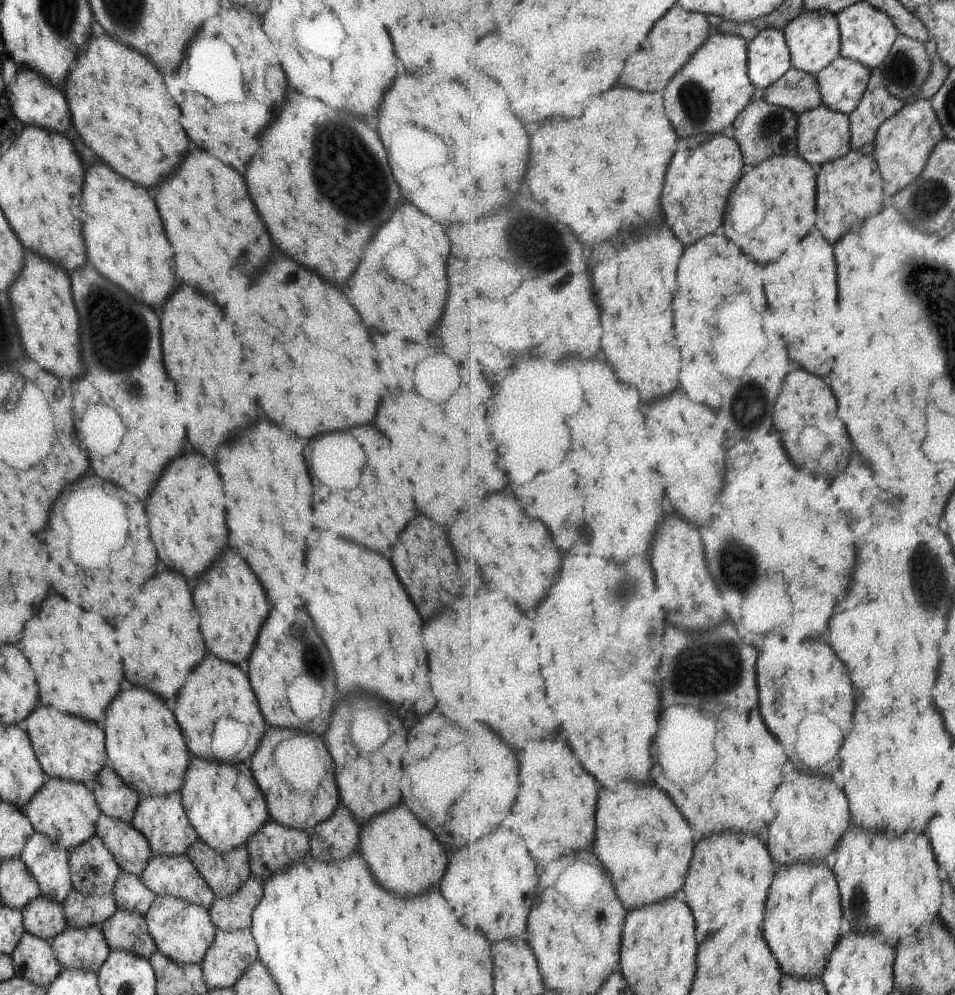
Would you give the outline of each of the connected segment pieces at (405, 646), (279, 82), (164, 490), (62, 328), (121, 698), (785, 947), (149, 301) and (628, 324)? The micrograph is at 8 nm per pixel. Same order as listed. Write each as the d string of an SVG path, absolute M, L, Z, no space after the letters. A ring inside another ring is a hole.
M325 534L325 538L309 542L309 550L305 554L305 580L315 584L315 590L307 596L307 612L313 618L315 630L331 654L339 694L347 696L359 692L355 688L365 688L363 692L379 696L391 708L405 708L401 720L407 728L415 724L419 716L427 714L435 706L435 698L427 682L427 652L419 636L421 618L397 582L389 560L353 542L345 542L343 538L329 538L329 534Z
M183 60L183 64L179 64L177 74L173 78L165 78L169 94L173 96L175 104L181 108L179 126L187 132L189 140L193 140L201 150L213 154L225 166L231 166L239 174L243 174L249 156L257 150L257 134L265 124L269 124L269 120L273 120L275 110L279 110L285 100L283 98L285 76L279 72L275 80L249 80L249 82L243 80L243 88L247 88L247 96L241 102L223 102L221 106L215 106L209 98L189 88L189 84L185 82L185 70L187 66Z
M183 454L185 456L177 456L165 468L165 474L161 474L157 486L147 498L145 510L149 534L163 566L185 578L197 578L227 546L225 508L217 470L201 454Z
M35 253L24 254L24 265L11 285L9 285L9 302L13 302L13 316L19 330L21 344L27 356L48 373L57 378L73 380L83 374L81 353L79 352L79 317L72 299L69 274L60 267L46 261Z
M137 686L123 688L105 710L103 732L107 764L140 799L164 797L180 790L191 755L171 710L161 698Z
M830 862L795 863L777 869L769 894L765 940L786 976L819 979L844 933L844 906Z
M93 162L84 169L79 218L87 264L91 262L101 276L129 292L137 302L161 308L175 288L175 262L147 189L118 175L105 163Z
M653 228L635 238L631 248L619 250L611 260L601 260L601 252L593 254L593 286L597 290L601 318L605 328L603 350L617 378L639 388L643 402L653 402L655 398L665 398L673 394L679 386L681 372L681 352L675 346L675 326L673 326L673 292L677 288L677 268L683 256L683 244L675 238L669 228Z

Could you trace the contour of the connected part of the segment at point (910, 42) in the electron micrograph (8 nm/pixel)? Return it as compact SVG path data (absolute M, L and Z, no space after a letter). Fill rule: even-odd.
M899 34L882 66L886 89L901 100L915 100L930 77L932 61L924 42Z

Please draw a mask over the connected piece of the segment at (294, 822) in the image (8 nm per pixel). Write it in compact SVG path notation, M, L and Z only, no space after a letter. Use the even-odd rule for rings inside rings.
M267 726L261 735L258 747L246 761L251 776L263 793L268 816L279 825L311 834L313 827L327 820L339 804L332 758L325 748L323 738L316 734L301 734L300 730L279 730ZM291 738L307 738L309 760L299 760L299 768L287 768L285 756L275 756L275 750Z

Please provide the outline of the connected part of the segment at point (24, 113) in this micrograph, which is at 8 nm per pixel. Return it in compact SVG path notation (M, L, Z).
M17 66L15 82L7 84L4 90L5 98L11 106L10 109L23 126L36 126L38 129L45 129L71 138L72 145L80 156L79 150L83 145L82 140L74 132L67 101L61 88L51 86L38 73Z

